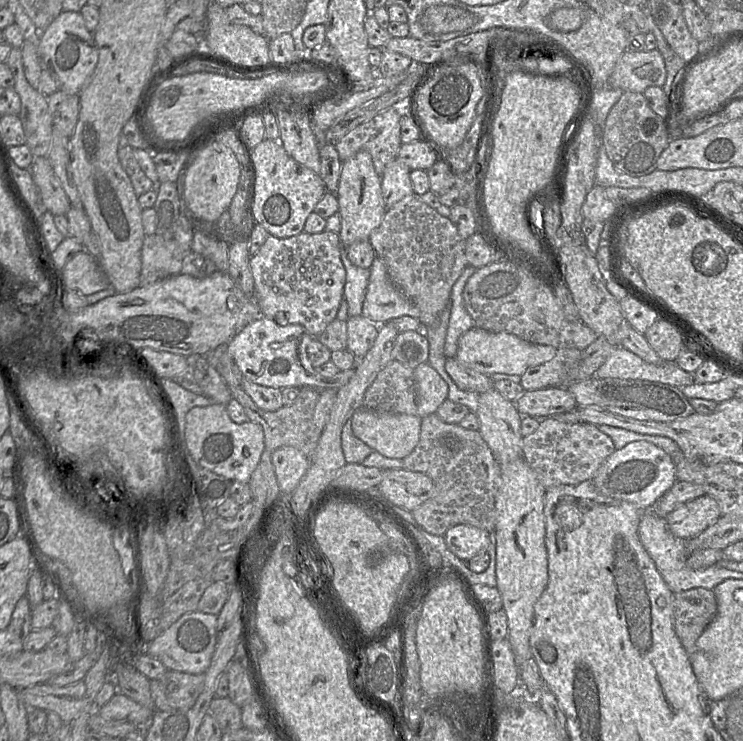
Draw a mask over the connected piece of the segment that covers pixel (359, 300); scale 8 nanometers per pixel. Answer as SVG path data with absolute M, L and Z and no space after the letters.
M341 242L340 254L341 262L346 271L343 299L346 299L348 316L350 318L361 315L362 313L362 306L370 277L370 269L361 268L351 263L347 256L347 247L341 245Z

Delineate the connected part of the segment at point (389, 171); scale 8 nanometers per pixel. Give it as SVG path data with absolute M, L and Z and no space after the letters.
M397 158L390 162L381 176L381 189L387 209L407 196L414 196L411 170Z

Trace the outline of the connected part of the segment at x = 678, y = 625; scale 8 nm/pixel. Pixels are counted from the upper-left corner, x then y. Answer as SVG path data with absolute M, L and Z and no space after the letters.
M698 587L674 592L674 630L684 649L691 656L696 642L717 613L712 590Z

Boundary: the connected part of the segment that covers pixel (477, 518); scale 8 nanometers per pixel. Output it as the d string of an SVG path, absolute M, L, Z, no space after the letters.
M436 413L427 415L421 419L417 446L402 461L404 469L424 473L433 480L435 495L412 511L416 522L427 532L444 536L451 527L458 524L473 525L488 532L495 530L495 496L499 488L500 467L479 431L445 423Z

